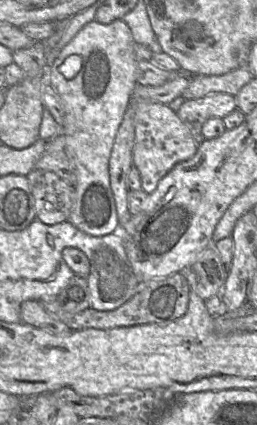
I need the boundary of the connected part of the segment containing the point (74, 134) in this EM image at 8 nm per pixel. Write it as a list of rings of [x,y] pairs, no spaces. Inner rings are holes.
[[[122,19],[109,24],[92,20],[48,66],[48,82],[63,100],[65,118],[60,133],[65,138],[65,151],[76,173],[73,203],[67,221],[92,236],[118,232],[120,226],[110,185],[109,159],[137,85],[134,44],[132,32]],[[69,57],[78,57],[80,61],[79,70],[72,79],[67,79],[61,72]]]

